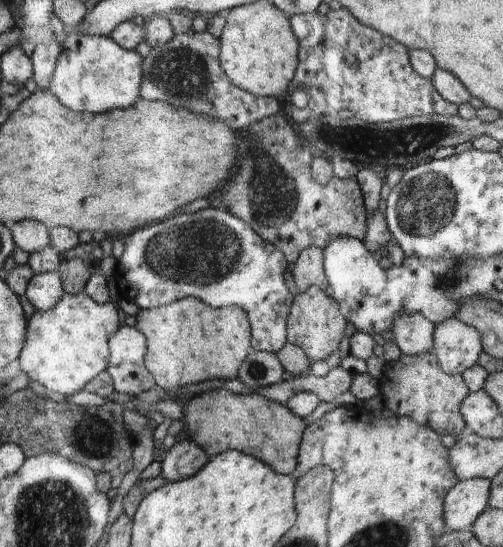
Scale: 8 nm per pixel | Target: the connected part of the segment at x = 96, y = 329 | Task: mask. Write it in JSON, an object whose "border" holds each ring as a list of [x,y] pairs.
{"border":[[[86,292],[64,293],[50,311],[35,311],[27,327],[18,362],[30,380],[36,380],[50,392],[70,396],[84,389],[92,379],[107,370],[109,340],[118,331],[122,316],[114,303],[98,304]]]}

